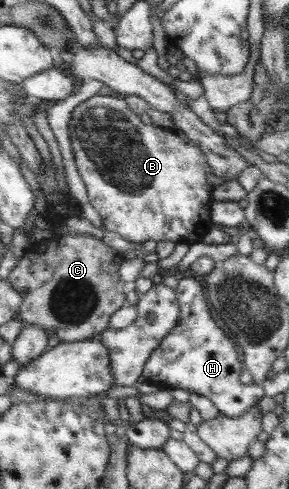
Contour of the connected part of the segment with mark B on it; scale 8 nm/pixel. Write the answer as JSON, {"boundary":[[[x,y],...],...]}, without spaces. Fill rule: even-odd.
{"boundary":[[[95,95],[71,112],[69,138],[78,174],[86,186],[88,201],[102,218],[103,226],[135,243],[163,240],[194,244],[201,242],[213,225],[213,187],[207,183],[211,165],[201,148],[191,139],[184,141],[173,128],[147,125],[140,115],[117,95]]]}

